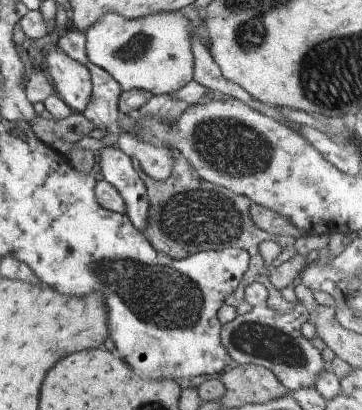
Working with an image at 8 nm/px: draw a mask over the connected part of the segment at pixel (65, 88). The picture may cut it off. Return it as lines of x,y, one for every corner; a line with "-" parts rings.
56,43
48,46
45,53
47,68
59,98
72,112
82,113
92,95
89,69
67,56

